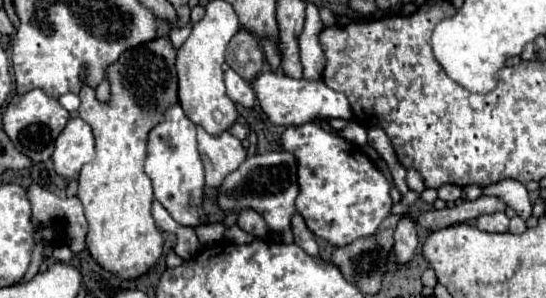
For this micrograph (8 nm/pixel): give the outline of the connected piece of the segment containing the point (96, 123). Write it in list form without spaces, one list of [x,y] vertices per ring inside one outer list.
[[[158,37],[150,43],[144,43],[128,53],[124,53],[118,63],[108,67],[106,77],[112,85],[112,97],[108,105],[102,105],[94,89],[82,85],[80,91],[80,117],[92,127],[96,139],[96,157],[94,161],[86,163],[78,177],[78,199],[84,205],[84,215],[88,221],[88,235],[86,235],[86,249],[94,257],[94,261],[110,271],[120,279],[138,279],[150,273],[160,257],[164,255],[164,237],[152,217],[152,183],[150,177],[144,173],[144,159],[146,159],[146,139],[148,131],[162,121],[164,111],[178,103],[178,79],[174,69],[176,47],[170,43],[168,37]]]

